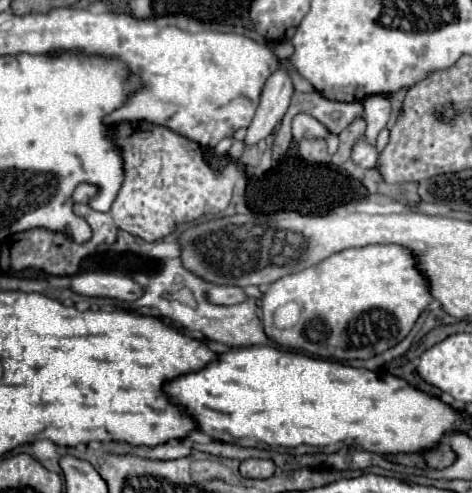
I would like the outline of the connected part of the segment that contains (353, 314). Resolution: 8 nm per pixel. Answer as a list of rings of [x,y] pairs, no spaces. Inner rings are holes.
[[[371,245],[361,249],[339,251],[319,261],[317,265],[311,265],[299,273],[277,279],[261,295],[259,309],[263,313],[263,331],[271,341],[287,349],[307,351],[309,355],[315,357],[351,361],[351,359],[369,359],[387,351],[389,347],[395,347],[399,341],[407,337],[417,317],[431,301],[433,299],[431,293],[427,291],[427,279],[423,279],[423,275],[415,271],[415,259],[411,259],[411,251],[403,251],[403,247],[395,245]],[[289,301],[301,307],[299,321],[291,329],[279,329],[273,323],[275,309]]]

